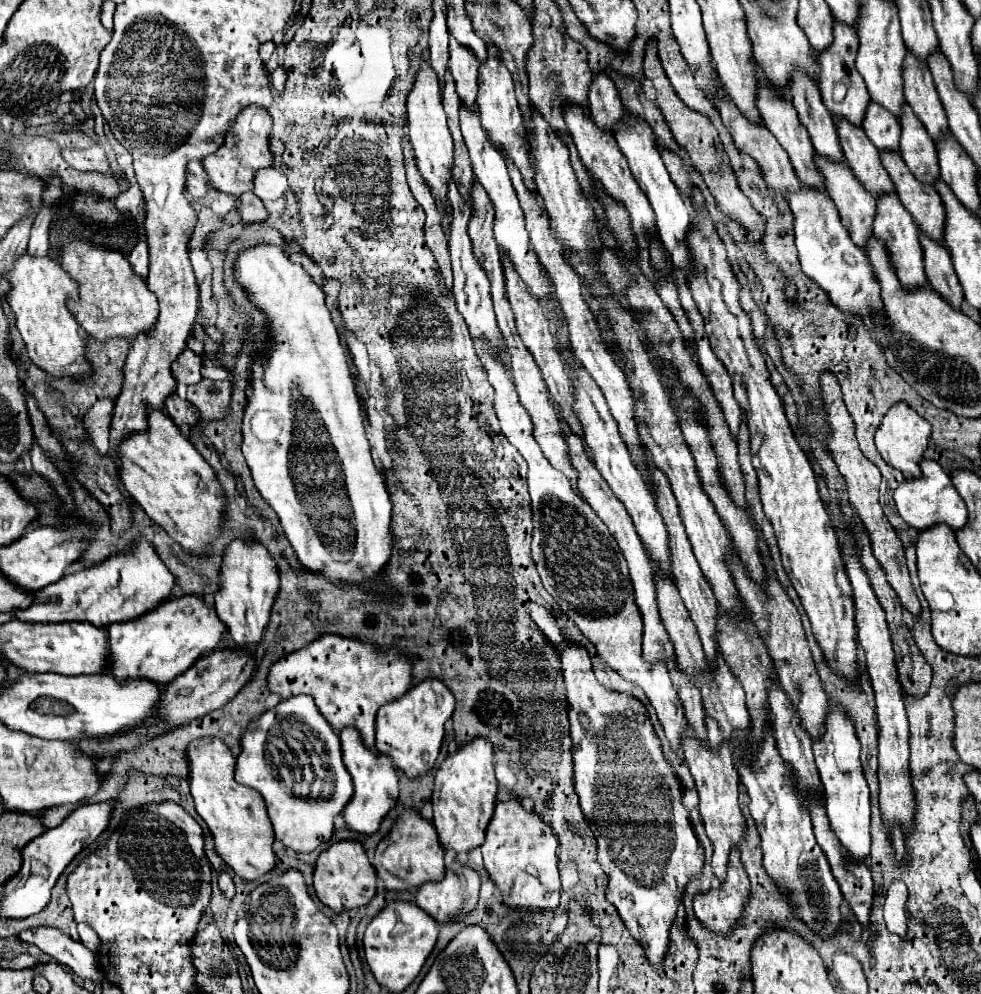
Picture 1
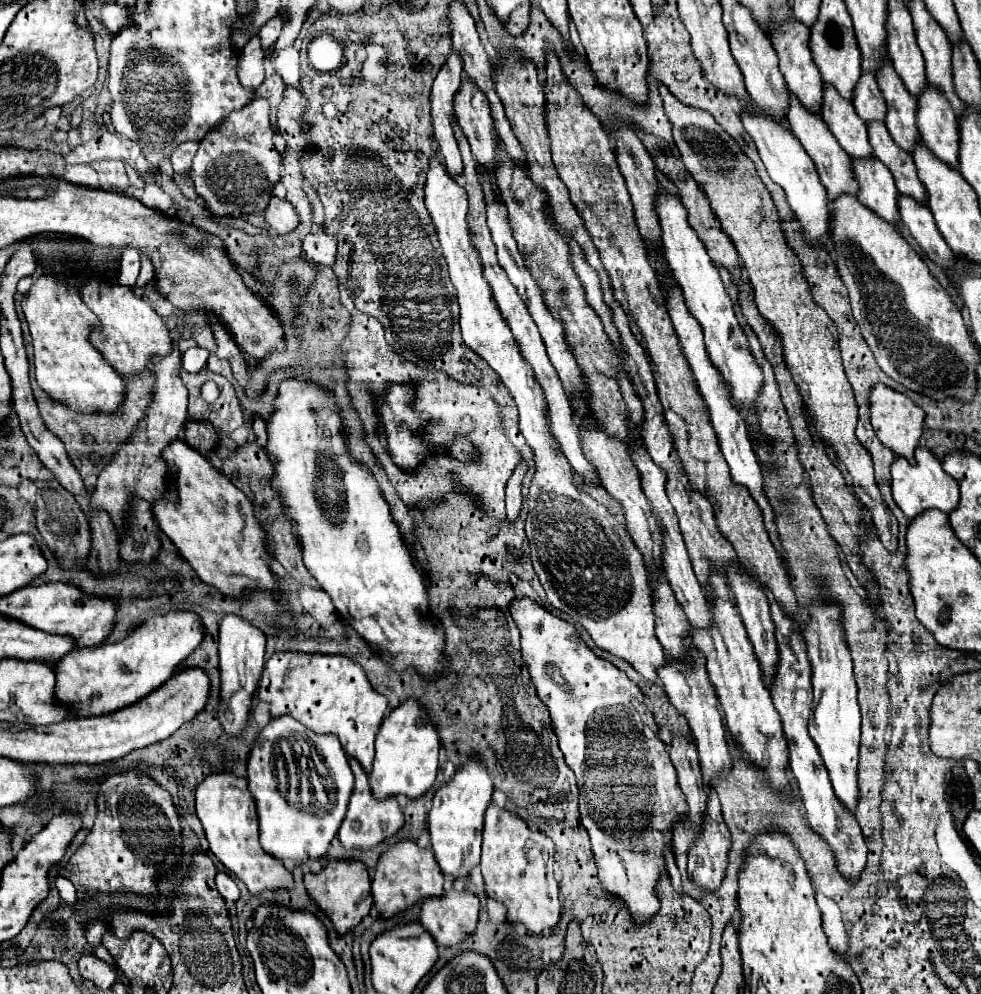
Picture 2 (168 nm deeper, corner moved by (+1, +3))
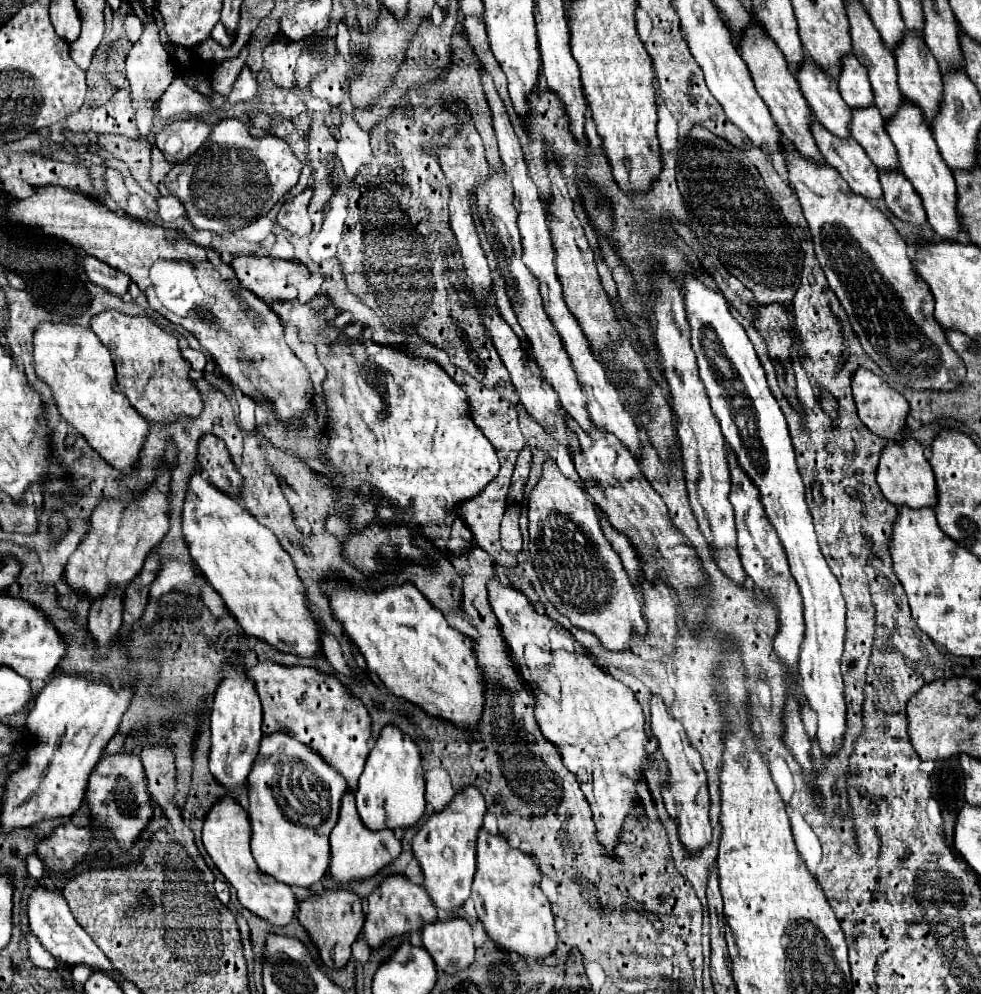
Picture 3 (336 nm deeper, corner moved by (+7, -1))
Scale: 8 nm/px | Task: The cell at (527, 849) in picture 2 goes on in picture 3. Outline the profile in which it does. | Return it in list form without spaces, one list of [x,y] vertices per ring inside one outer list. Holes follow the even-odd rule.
[[[485,829],[479,831],[477,873],[471,889],[477,917],[493,941],[527,959],[547,957],[557,945],[551,903],[541,891],[539,883],[541,871],[531,855],[523,853],[521,849],[513,849],[503,835],[491,835]]]

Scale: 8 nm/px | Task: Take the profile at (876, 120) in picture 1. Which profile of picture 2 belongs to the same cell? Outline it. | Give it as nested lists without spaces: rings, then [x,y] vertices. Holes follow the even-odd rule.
[[[863,71],[855,89],[853,89],[853,105],[857,115],[863,121],[883,121],[883,113],[887,113],[883,95],[877,87],[877,81],[873,77],[873,73]]]

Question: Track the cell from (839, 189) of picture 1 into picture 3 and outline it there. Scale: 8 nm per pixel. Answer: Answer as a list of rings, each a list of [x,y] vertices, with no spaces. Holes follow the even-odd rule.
[[[753,21],[753,25],[747,29],[743,41],[739,41],[739,51],[741,51],[741,57],[743,57],[743,61],[747,63],[747,67],[751,71],[757,93],[767,103],[767,107],[773,115],[773,121],[777,121],[777,125],[779,125],[781,133],[785,135],[785,139],[801,155],[805,155],[805,159],[813,159],[815,163],[825,163],[825,159],[821,157],[821,151],[817,149],[817,143],[813,139],[813,133],[811,133],[813,113],[811,113],[811,109],[809,109],[809,105],[807,105],[807,101],[805,101],[805,97],[799,89],[795,73],[785,63],[785,57],[781,55],[777,45],[761,31],[761,25],[757,21]]]

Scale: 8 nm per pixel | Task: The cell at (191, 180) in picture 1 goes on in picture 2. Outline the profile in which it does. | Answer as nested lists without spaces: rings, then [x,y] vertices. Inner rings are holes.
[[[189,141],[189,143],[181,143],[173,153],[171,153],[171,163],[173,163],[173,171],[175,173],[189,173],[191,169],[191,161],[197,153],[199,141]]]

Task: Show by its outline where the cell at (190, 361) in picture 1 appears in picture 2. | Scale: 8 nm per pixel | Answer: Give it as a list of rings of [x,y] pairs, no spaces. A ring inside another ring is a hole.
[[[201,347],[187,349],[183,353],[183,369],[189,373],[199,373],[207,367],[207,357],[209,357],[207,349],[201,349]]]

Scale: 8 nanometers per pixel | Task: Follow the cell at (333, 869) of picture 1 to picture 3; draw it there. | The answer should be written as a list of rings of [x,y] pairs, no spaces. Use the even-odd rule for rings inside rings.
[[[325,889],[321,895],[311,895],[299,901],[299,923],[309,931],[311,939],[319,947],[319,955],[327,967],[339,969],[351,957],[351,945],[363,929],[363,907],[359,895],[345,889]]]

